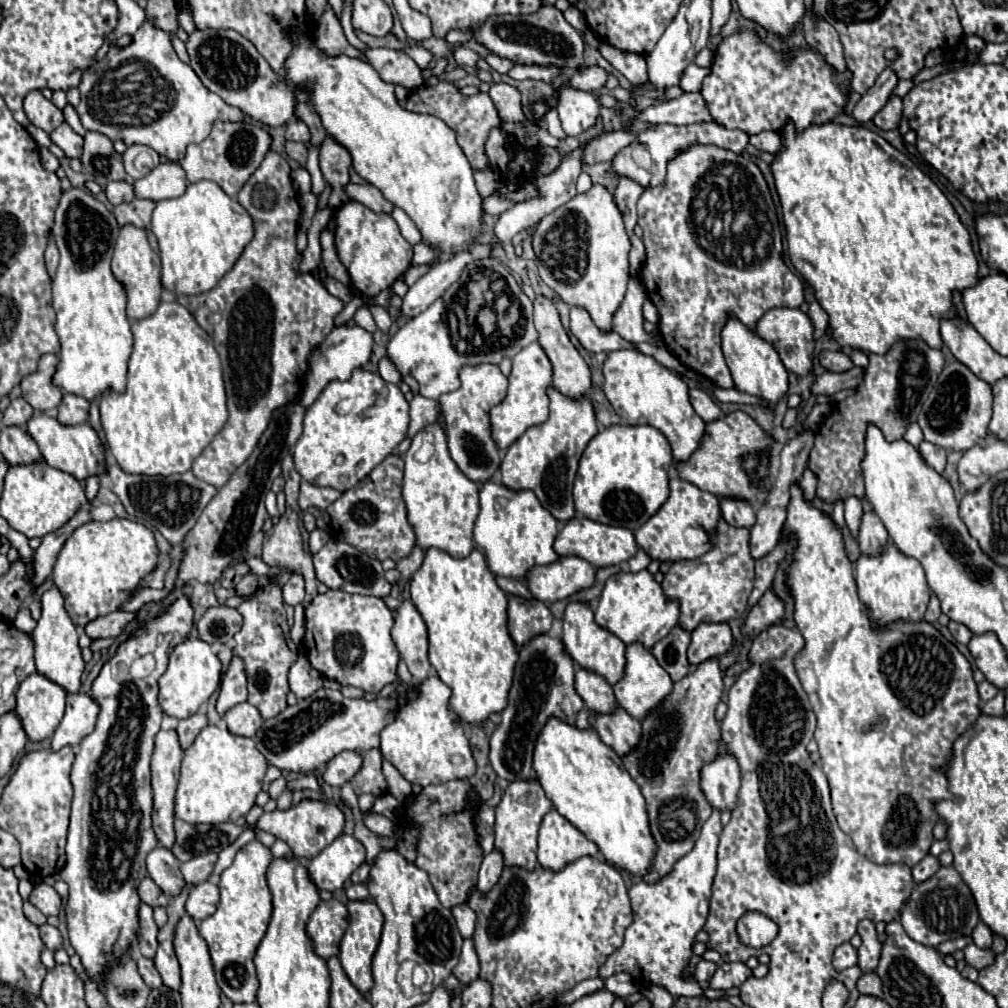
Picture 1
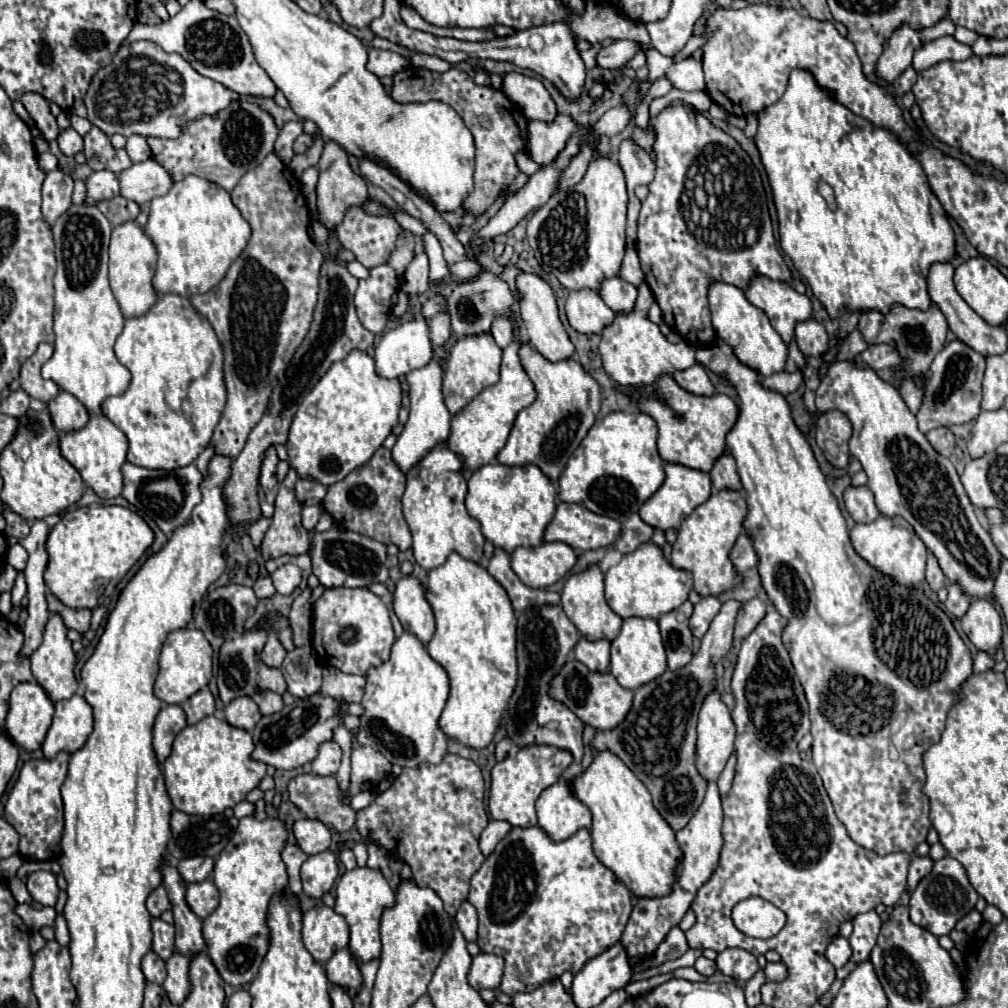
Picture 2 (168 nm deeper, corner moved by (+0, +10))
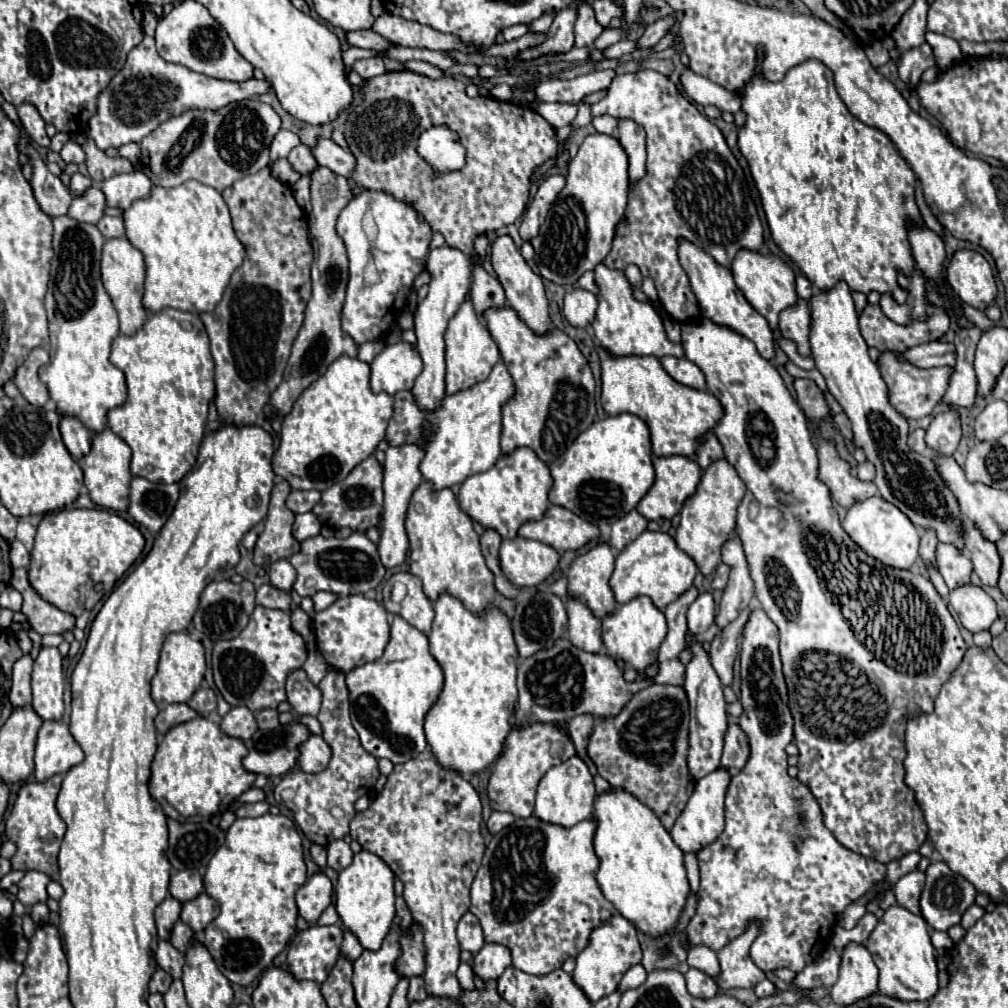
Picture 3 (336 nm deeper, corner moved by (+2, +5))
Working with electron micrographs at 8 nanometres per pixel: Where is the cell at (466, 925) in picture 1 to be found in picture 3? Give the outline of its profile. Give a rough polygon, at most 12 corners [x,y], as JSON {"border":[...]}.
{"border":[[472,912],[458,922],[460,948],[472,956],[486,944]]}

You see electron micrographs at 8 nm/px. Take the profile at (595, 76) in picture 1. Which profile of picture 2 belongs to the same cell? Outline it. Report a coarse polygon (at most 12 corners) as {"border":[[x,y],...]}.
{"border":[[614,41],[596,55],[602,69],[620,69],[638,51],[634,41]]}

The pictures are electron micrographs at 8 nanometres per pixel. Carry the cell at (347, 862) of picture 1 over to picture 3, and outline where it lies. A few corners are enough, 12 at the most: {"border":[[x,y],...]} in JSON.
{"border":[[324,872],[296,892],[298,914],[314,924],[332,904]]}

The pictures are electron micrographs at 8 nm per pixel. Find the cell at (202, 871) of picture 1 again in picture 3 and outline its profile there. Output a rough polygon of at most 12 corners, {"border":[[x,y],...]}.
{"border":[[196,870],[172,872],[170,894],[180,904],[204,892]]}

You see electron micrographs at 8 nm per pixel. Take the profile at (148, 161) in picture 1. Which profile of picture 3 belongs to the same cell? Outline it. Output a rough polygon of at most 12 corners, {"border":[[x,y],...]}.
{"border":[[126,144],[118,148],[122,158],[128,158],[134,166],[140,164],[140,146]]}

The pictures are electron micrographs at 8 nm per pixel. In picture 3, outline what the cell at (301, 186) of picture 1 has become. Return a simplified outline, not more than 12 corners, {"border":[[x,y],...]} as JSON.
{"border":[[280,130],[272,140],[270,160],[286,158],[300,144],[294,132]]}

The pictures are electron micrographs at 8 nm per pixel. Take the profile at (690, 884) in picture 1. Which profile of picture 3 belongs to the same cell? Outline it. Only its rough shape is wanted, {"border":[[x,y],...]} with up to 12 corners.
{"border":[[718,766],[696,782],[670,830],[698,852],[724,830],[730,772]]}

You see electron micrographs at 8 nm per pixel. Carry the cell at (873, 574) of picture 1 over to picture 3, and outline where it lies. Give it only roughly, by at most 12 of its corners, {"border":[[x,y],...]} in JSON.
{"border":[[880,496],[854,502],[848,536],[876,560],[910,568],[920,534]]}

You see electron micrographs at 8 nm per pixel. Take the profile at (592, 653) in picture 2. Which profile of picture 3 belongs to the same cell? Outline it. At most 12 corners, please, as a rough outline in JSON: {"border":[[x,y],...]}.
{"border":[[566,596],[568,632],[576,648],[600,652],[602,622]]}

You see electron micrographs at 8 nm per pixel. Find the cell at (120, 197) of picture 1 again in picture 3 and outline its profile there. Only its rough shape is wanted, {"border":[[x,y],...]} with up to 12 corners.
{"border":[[92,186],[74,198],[68,216],[96,224],[104,212],[104,194]]}

